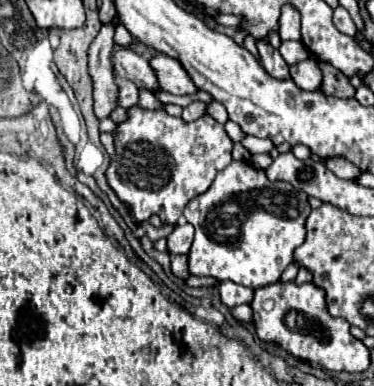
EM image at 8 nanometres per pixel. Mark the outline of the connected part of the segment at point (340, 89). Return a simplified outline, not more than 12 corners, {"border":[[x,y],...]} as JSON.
{"border":[[319,62],[319,90],[337,98],[351,98],[355,88],[347,76],[327,62]]}

